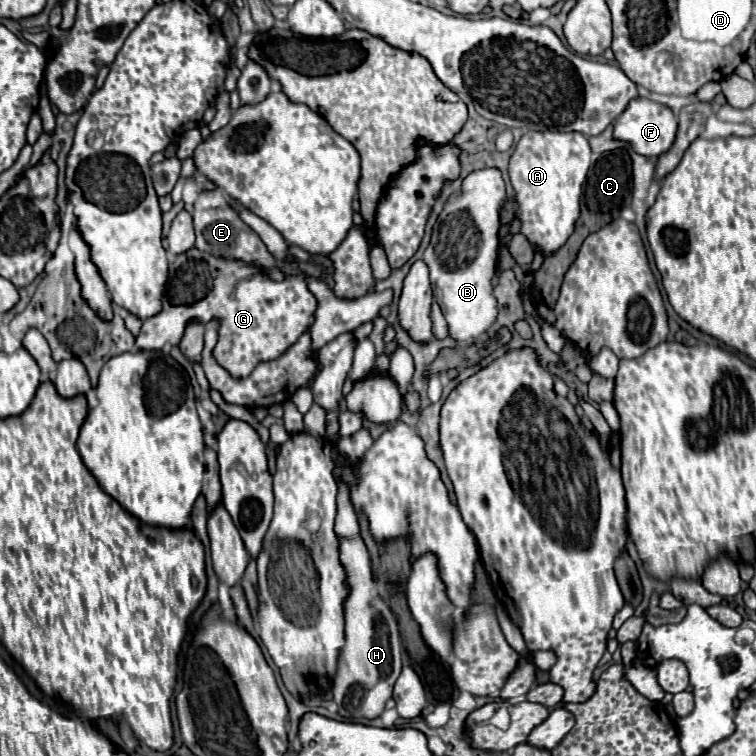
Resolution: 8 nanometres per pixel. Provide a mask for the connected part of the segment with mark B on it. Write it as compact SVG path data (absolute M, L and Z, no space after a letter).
M484 168L468 174L462 182L462 192L454 194L438 216L430 246L422 256L430 270L434 300L448 322L450 338L458 344L474 344L498 316L498 302L492 294L490 280L498 260L498 228L504 194L506 186L500 170Z

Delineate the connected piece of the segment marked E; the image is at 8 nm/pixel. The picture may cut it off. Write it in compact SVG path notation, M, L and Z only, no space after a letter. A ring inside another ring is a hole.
M224 190L200 192L198 200L194 202L194 228L196 228L196 248L206 250L210 254L218 254L220 258L242 258L246 262L254 262L264 266L270 272L270 278L284 278L282 270L278 268L274 256L266 250L260 236L246 226L238 212L228 206L228 194Z

